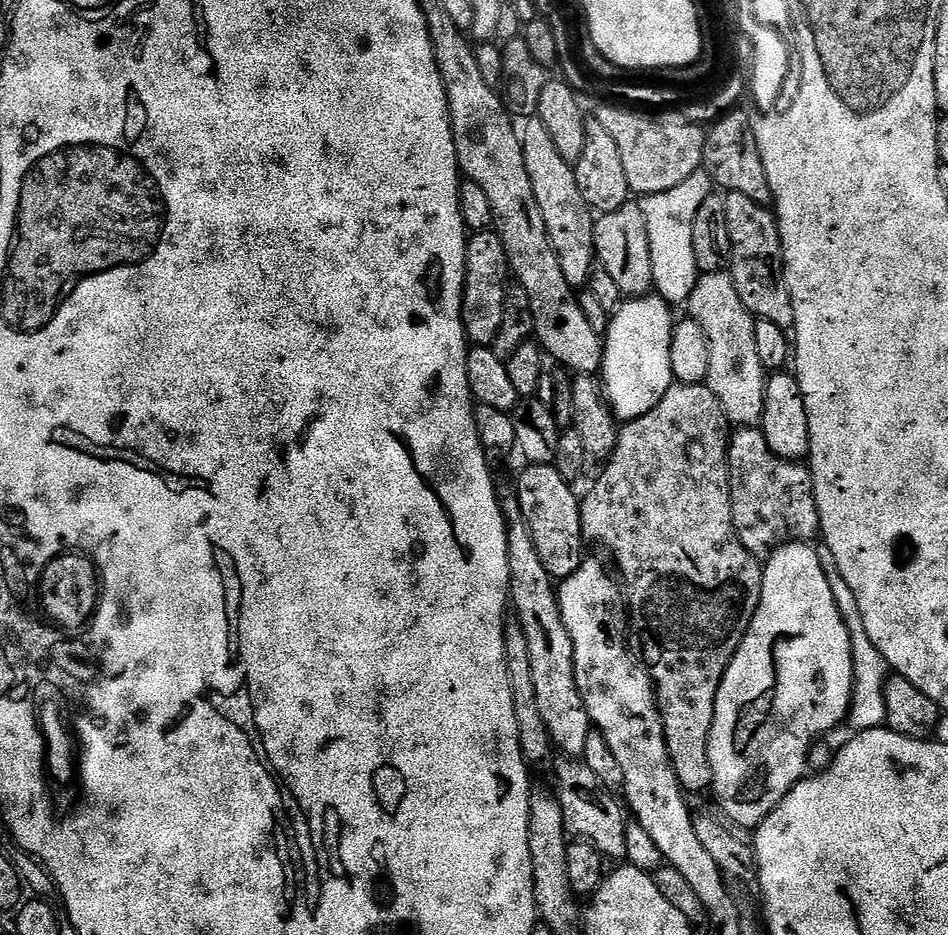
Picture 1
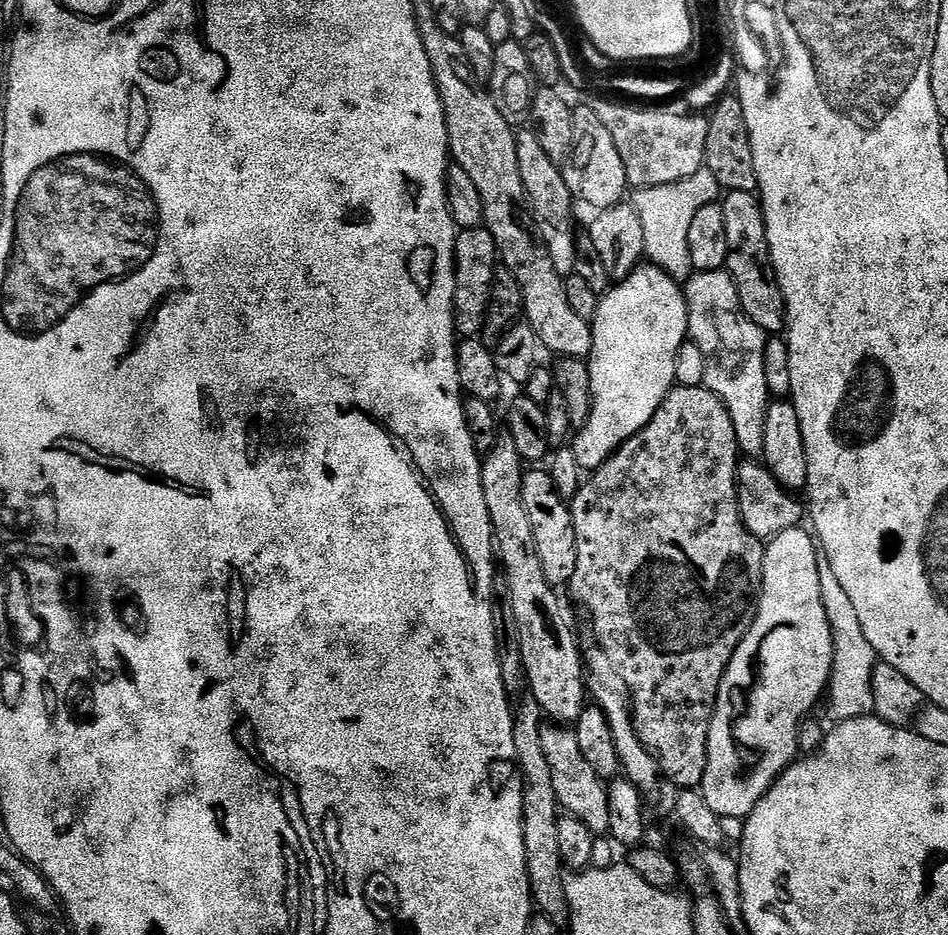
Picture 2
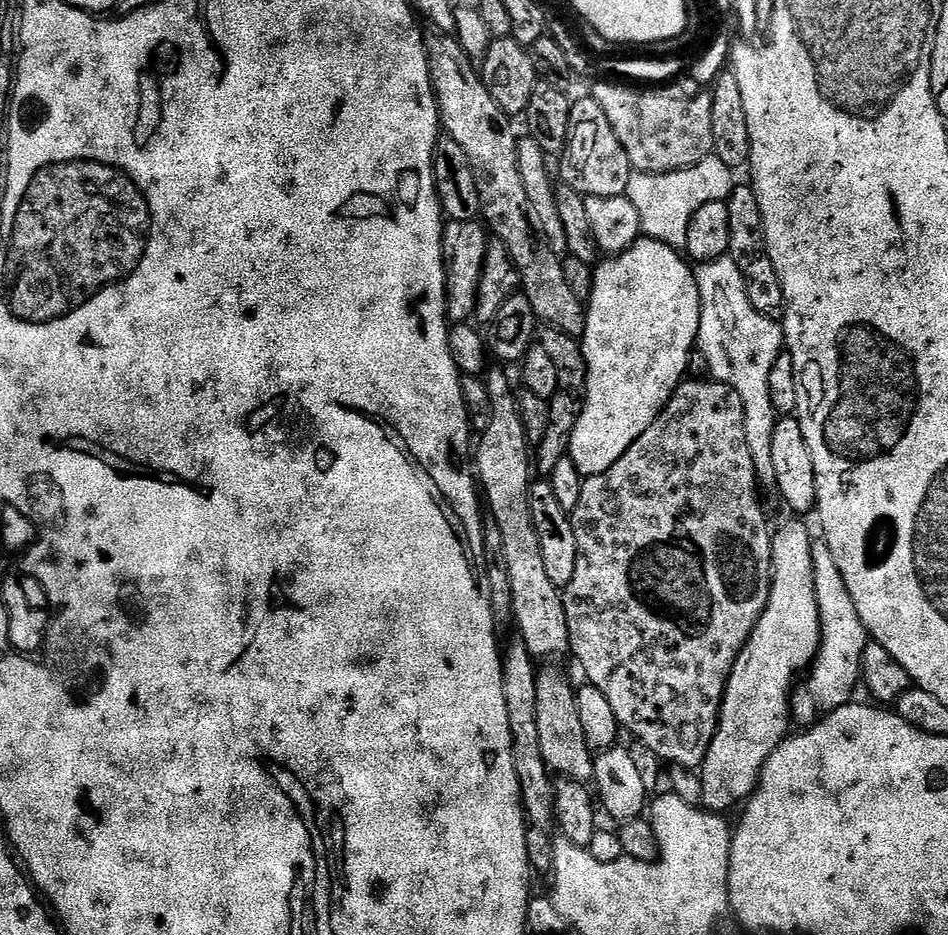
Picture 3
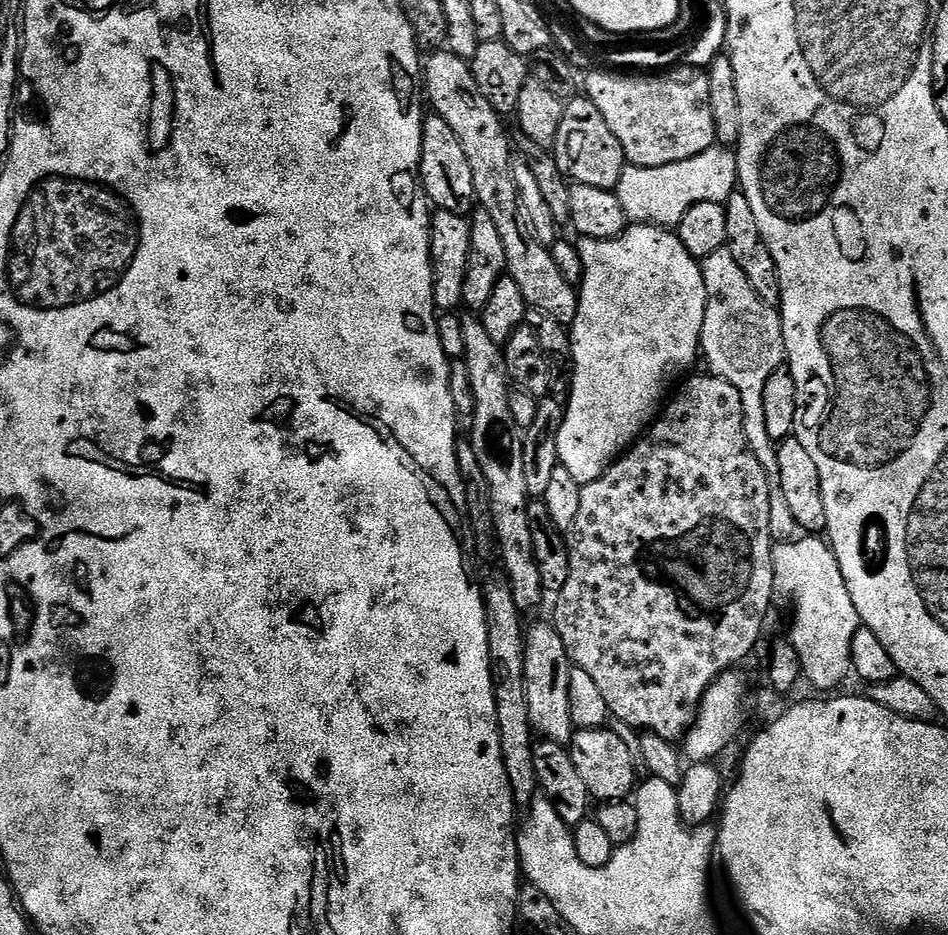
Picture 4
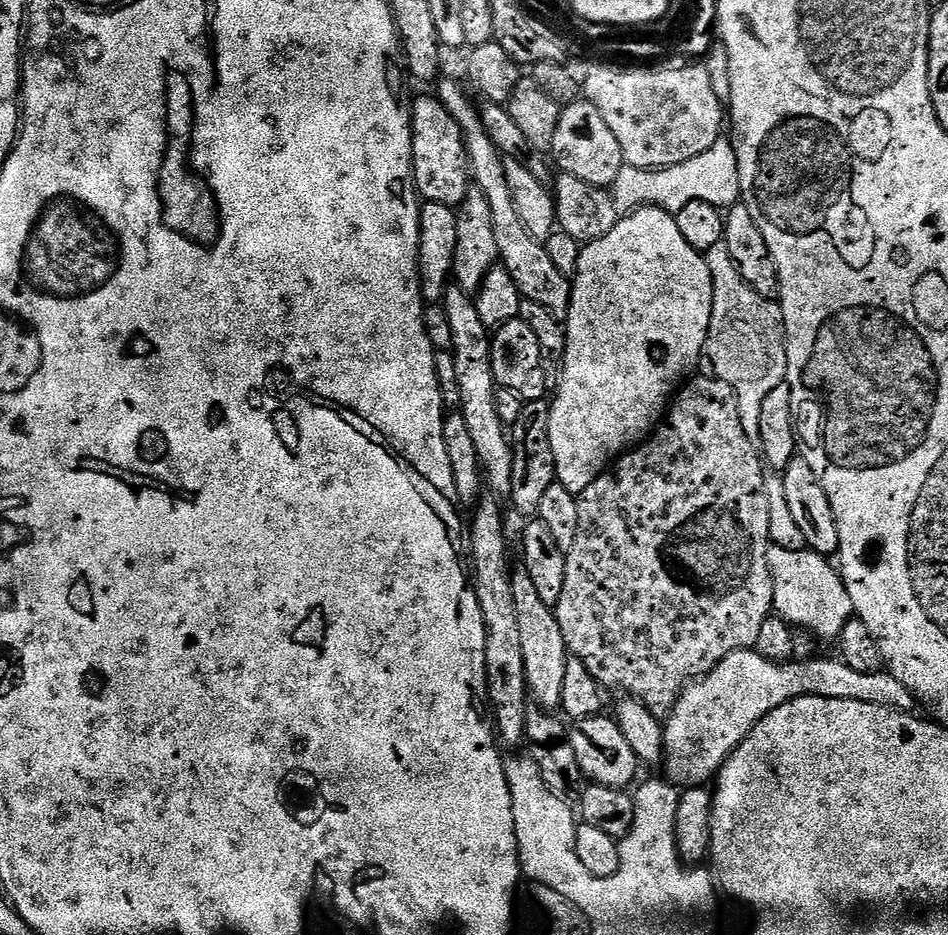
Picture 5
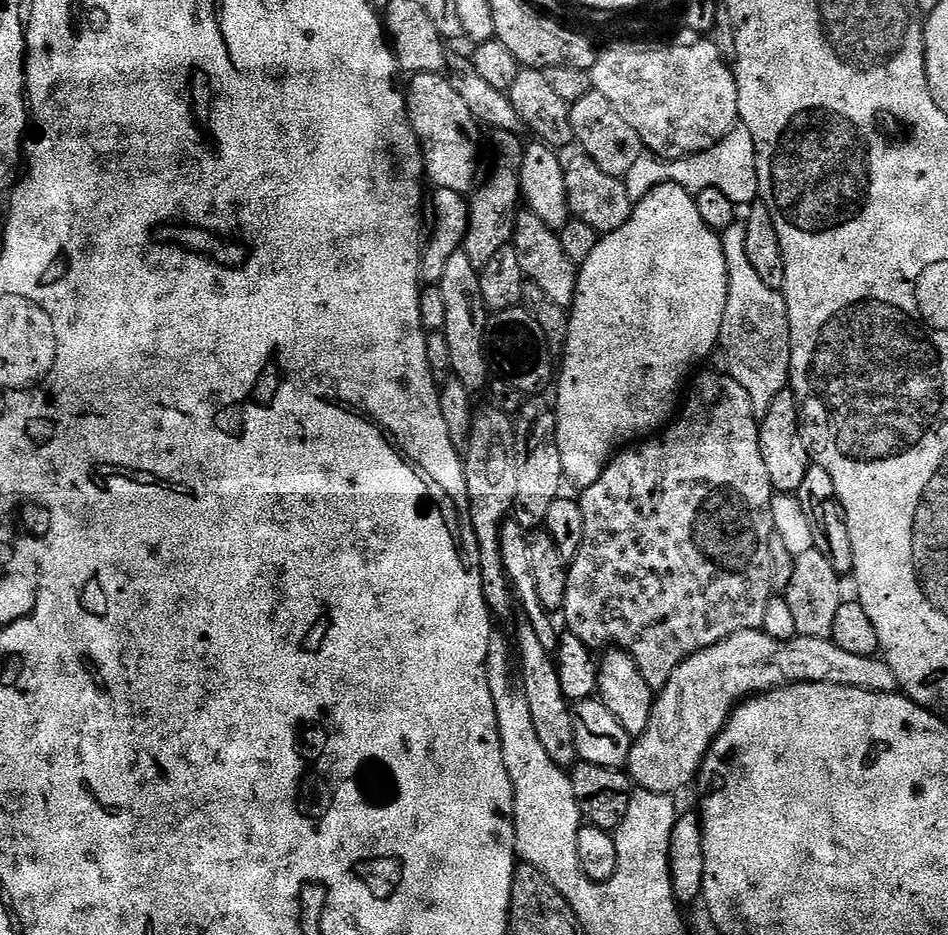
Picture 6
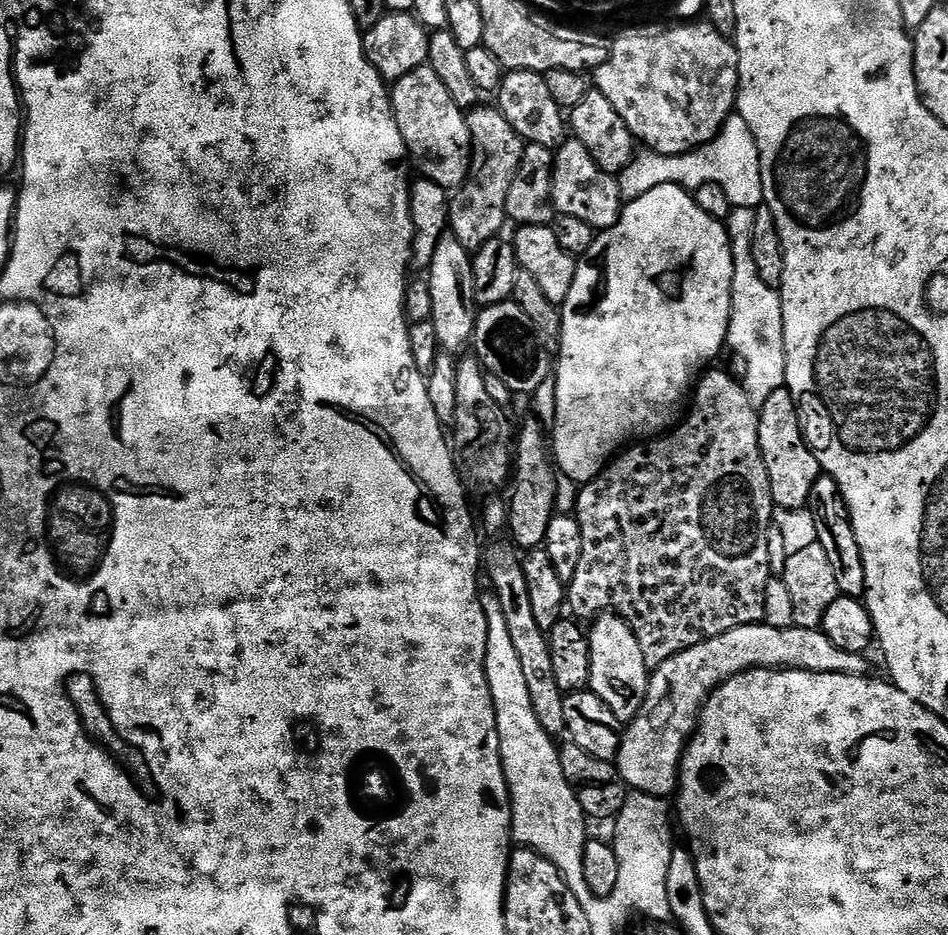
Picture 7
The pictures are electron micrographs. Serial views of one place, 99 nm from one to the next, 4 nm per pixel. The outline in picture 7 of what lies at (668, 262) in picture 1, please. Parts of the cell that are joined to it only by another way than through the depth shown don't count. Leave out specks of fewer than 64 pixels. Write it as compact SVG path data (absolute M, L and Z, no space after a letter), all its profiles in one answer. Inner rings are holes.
M739 114L729 116L727 124L708 144L703 144L694 152L684 152L681 156L663 156L660 152L641 151L632 157L630 166L619 173L620 195L625 201L642 198L654 186L678 184L681 188L695 190L703 184L717 184L726 190L732 205L738 208L759 208L764 204L762 186L762 166L758 142L750 126Z

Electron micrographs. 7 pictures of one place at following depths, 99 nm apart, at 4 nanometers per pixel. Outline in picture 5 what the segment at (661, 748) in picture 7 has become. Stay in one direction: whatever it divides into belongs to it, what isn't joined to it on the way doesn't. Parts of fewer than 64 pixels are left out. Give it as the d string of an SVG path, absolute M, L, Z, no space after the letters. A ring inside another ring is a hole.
M739 648L730 653L718 666L714 666L705 674L685 684L684 691L676 698L676 705L664 725L664 755L662 768L668 771L667 779L676 786L704 786L708 779L715 777L728 756L754 730L756 723L766 714L770 714L778 706L793 700L795 696L826 696L842 698L843 700L858 700L867 704L886 706L887 708L911 709L914 698L898 678L894 678L887 670L878 672L863 672L854 670L846 661L833 658L827 660L824 656L816 656L813 660L793 658L787 662L771 660L752 648Z

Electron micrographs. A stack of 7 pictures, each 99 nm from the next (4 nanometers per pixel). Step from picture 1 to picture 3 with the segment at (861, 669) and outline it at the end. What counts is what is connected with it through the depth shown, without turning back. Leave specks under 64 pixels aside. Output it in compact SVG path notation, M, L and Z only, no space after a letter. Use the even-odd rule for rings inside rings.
M823 542L813 543L812 546L812 577L820 615L820 646L807 673L806 687L817 709L830 713L835 708L853 703L852 691L856 684L858 688L861 683L862 650L866 650L870 637L862 626L862 618L858 618L850 590L846 590L846 578L842 578L842 570L838 570L838 562L834 562L834 554L830 554L830 546Z

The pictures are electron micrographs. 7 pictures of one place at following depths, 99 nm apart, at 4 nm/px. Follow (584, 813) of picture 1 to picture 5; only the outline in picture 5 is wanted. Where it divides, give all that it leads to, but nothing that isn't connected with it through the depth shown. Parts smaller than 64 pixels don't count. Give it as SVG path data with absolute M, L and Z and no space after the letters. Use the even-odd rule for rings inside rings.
M523 566L513 571L512 585L514 586L514 603L518 610L518 627L522 638L522 658L526 658L526 678L531 697L539 704L539 707L545 710L559 709L562 690L566 682L566 662L570 659L568 647L562 638L562 626L558 626L558 618L553 605L542 602L542 597L538 595L533 579Z

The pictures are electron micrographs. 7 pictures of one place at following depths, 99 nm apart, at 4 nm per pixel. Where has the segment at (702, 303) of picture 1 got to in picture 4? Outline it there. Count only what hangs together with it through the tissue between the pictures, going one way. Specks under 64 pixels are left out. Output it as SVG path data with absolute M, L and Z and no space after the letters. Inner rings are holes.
M728 247L714 250L714 254L701 260L700 269L702 282L706 282L706 318L700 335L702 360L708 363L707 371L711 375L730 382L730 386L740 392L746 442L762 465L770 489L770 534L777 543L789 543L798 529L782 491L776 444L770 434L766 434L766 417L762 414L762 390L766 390L766 378L770 378L770 374L781 368L786 360L780 313L754 294L754 286L750 286L746 274L742 274Z

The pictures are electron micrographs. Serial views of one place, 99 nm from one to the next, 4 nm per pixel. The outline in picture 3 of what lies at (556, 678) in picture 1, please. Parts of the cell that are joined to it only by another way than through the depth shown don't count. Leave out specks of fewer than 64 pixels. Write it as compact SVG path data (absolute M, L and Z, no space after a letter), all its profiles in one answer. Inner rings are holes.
M492 366L486 372L488 425L480 436L480 445L474 448L474 472L487 511L488 508L492 511L489 512L490 519L502 534L502 558L510 574L514 628L520 631L517 632L519 639L524 641L528 653L537 661L548 662L551 656L560 656L563 652L565 655L569 651L566 610L561 589L556 588L546 574L542 563L542 546L538 546L538 534L534 534L534 522L528 513L530 445L516 405L516 392L503 371L507 372L503 367Z

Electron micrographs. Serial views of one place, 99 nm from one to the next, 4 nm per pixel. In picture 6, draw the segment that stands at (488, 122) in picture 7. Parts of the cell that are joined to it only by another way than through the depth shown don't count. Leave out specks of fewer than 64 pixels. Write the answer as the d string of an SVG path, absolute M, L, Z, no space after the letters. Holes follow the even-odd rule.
M497 132L496 152L500 157L496 160L496 165L492 168L492 173L488 176L488 181L481 183L479 187L471 193L468 205L468 233L464 239L462 250L477 266L483 266L498 254L498 250L509 247L512 243L512 233L516 230L516 217L522 208L522 197L520 194L520 167L526 147L525 141L520 141L521 137L515 132Z

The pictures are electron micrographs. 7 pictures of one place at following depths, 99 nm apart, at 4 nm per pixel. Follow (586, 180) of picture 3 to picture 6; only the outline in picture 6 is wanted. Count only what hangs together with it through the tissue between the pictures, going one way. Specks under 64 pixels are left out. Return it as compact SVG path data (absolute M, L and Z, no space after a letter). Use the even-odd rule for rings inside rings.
M594 90L588 92L586 98L578 98L578 102L569 107L568 113L573 141L577 145L580 143L579 151L589 156L599 168L606 170L606 174L623 178L628 175L630 166L645 155L646 149L642 138L638 138L638 130L634 130L634 126L630 126L630 122L626 122L626 118L622 118L622 114L610 106L610 101L602 98L602 94Z

